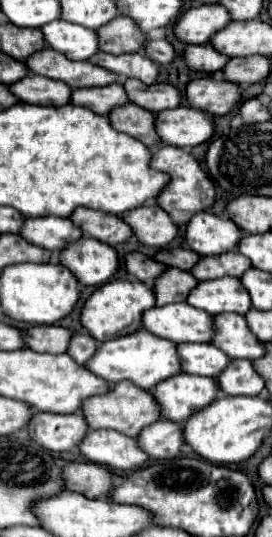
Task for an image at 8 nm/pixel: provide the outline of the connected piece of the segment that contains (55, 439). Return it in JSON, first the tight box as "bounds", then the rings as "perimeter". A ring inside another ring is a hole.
{"bounds":[28,412,90,452],"perimeter":[[[38,412],[30,420],[28,430],[32,438],[46,450],[66,452],[80,446],[90,426],[86,426],[86,418],[82,412],[74,412],[74,414]]]}

